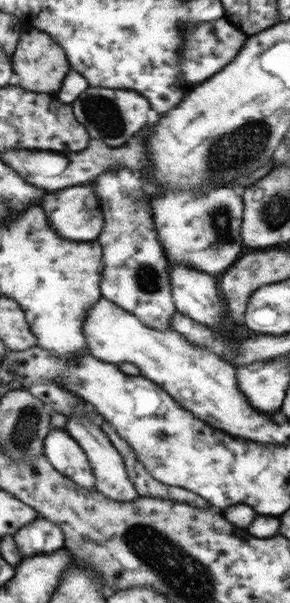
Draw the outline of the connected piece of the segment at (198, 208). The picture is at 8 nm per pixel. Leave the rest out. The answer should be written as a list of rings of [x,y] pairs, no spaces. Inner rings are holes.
[[[231,186],[211,188],[207,192],[163,192],[151,198],[149,213],[158,232],[159,243],[166,254],[166,263],[195,268],[207,274],[219,274],[241,252],[242,200]]]

